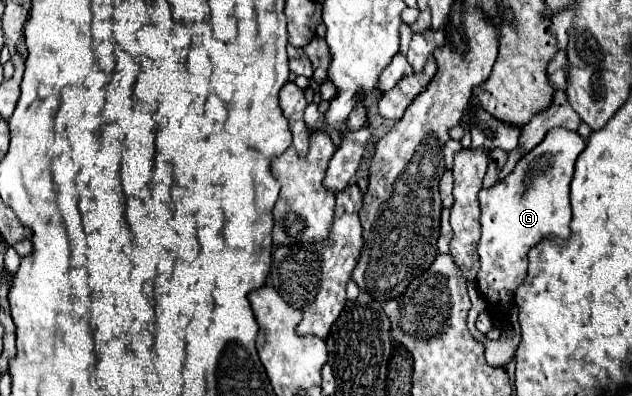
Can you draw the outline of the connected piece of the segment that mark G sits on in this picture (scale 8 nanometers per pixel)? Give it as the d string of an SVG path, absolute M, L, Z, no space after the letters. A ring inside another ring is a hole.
M554 127L550 133L546 133L540 145L518 161L516 169L504 181L480 191L482 239L478 243L480 271L476 281L498 323L508 319L508 311L514 305L514 291L526 277L526 253L530 247L552 233L562 239L568 237L568 221L572 219L568 207L568 185L572 181L574 163L584 151L584 145L586 141L576 131ZM494 303L500 307L498 313L494 313Z

